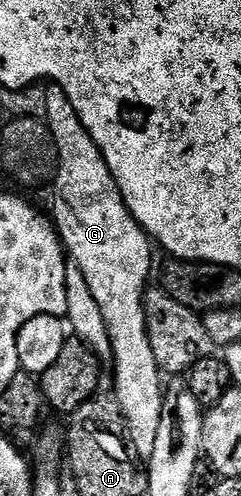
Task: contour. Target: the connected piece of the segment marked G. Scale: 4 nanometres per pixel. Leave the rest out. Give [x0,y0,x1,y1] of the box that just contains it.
[45,84,164,459]

